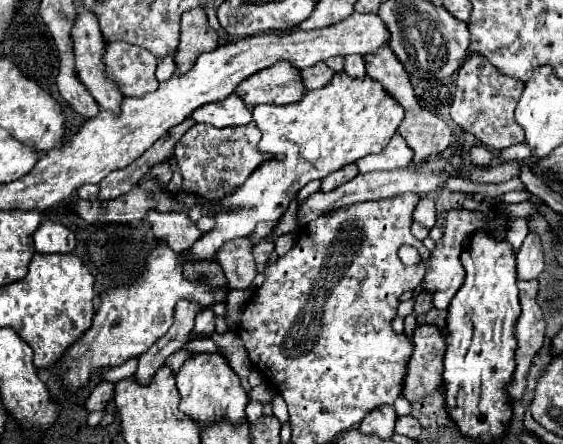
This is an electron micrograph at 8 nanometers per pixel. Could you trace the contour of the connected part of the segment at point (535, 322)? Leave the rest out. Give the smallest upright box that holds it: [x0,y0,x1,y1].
[509,280,545,400]

